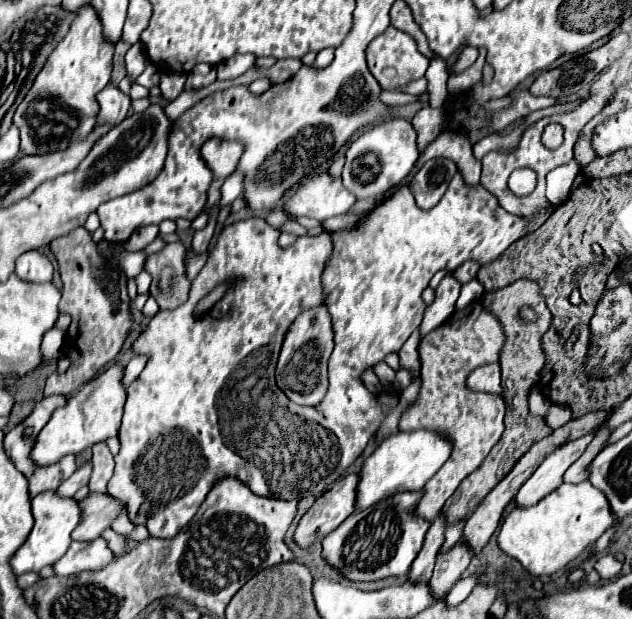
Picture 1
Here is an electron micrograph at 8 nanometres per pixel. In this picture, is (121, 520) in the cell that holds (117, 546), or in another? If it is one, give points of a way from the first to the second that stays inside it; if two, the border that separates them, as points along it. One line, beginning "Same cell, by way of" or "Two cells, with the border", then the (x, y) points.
Two cells, with the border (110, 528), (112, 528), (116, 533), (125, 536)

